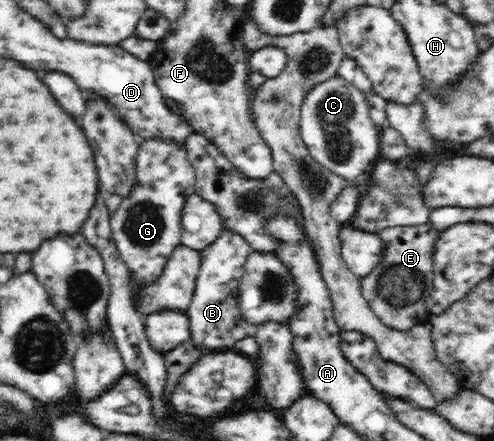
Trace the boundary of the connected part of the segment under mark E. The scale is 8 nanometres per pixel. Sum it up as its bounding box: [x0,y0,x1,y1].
[361,221,438,330]

